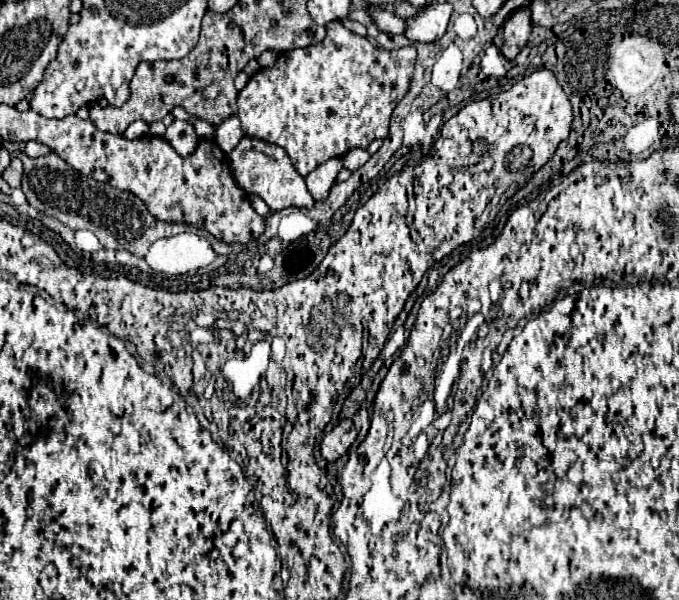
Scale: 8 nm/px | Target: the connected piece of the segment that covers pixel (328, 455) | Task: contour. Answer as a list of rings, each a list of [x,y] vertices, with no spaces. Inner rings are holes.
[[[350,419],[340,421],[330,433],[324,435],[322,445],[320,445],[320,453],[326,461],[336,461],[338,457],[342,457],[350,445],[356,441],[358,432],[354,429],[354,423]]]

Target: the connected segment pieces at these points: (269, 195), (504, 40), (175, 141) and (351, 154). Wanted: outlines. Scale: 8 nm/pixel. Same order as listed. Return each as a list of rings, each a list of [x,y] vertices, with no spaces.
[[[244,137],[232,149],[228,159],[230,159],[230,167],[236,183],[248,195],[260,195],[272,211],[282,211],[286,207],[306,207],[306,209],[314,207],[314,199],[306,189],[304,177],[292,167],[292,161],[288,159],[282,147],[266,143],[256,137]]]
[[[522,7],[514,11],[506,23],[498,29],[498,35],[494,37],[494,45],[502,51],[506,59],[514,59],[522,47],[528,43],[528,35],[532,31],[532,21],[530,21],[530,11],[528,7]]]
[[[174,119],[172,125],[166,129],[164,137],[176,149],[178,155],[190,155],[198,145],[198,135],[190,121]]]
[[[352,149],[348,153],[342,155],[342,163],[346,169],[350,171],[356,171],[358,167],[362,167],[366,161],[370,159],[370,153],[366,149]]]

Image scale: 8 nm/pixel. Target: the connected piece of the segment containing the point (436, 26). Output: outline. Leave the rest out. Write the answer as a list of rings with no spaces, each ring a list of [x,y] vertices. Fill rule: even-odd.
[[[442,3],[442,5],[428,5],[424,11],[418,15],[406,19],[406,37],[414,43],[434,43],[440,41],[442,35],[446,33],[448,19],[452,15],[452,5]]]

